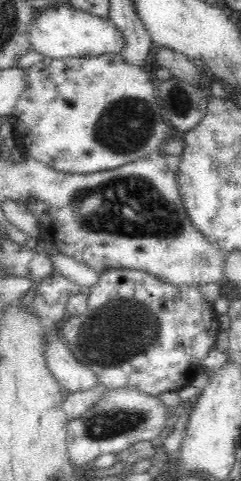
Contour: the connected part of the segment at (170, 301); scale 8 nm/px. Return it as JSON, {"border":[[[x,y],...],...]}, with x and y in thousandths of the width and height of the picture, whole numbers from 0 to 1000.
{"border":[[[444,557],[415,570],[398,593],[369,599],[361,613],[361,638],[349,651],[299,659],[278,659],[261,669],[245,674],[245,690],[270,713],[282,717],[282,726],[303,734],[315,751],[349,757],[402,786],[402,798],[423,800],[440,811],[498,813],[498,809],[552,809],[552,813],[581,813],[602,821],[656,823],[680,813],[739,813],[751,811],[805,790],[826,780],[822,771],[834,763],[838,748],[855,742],[863,730],[884,730],[884,721],[896,713],[905,692],[913,692],[917,680],[909,678],[905,655],[880,642],[876,628],[846,622],[830,599],[805,593],[730,595],[722,590],[697,590],[672,586],[664,578],[610,570],[581,561],[535,561],[515,557]]]}

